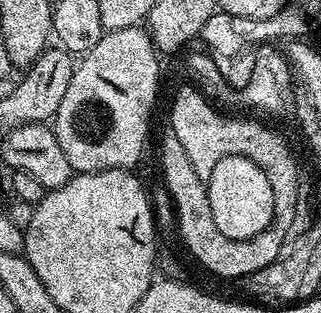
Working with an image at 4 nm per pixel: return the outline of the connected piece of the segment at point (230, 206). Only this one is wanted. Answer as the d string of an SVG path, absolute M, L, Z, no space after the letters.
M226 156L213 166L205 183L209 207L213 209L213 222L217 222L217 230L221 230L225 238L248 240L270 228L275 213L273 186L269 186L269 178L265 178L261 166L244 156Z

